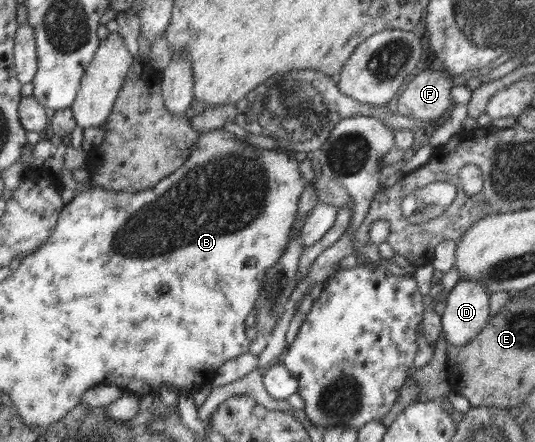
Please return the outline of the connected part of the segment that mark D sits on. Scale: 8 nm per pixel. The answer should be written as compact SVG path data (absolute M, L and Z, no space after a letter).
M459 280L447 296L441 316L448 347L463 347L487 325L490 314L488 290L478 282Z

